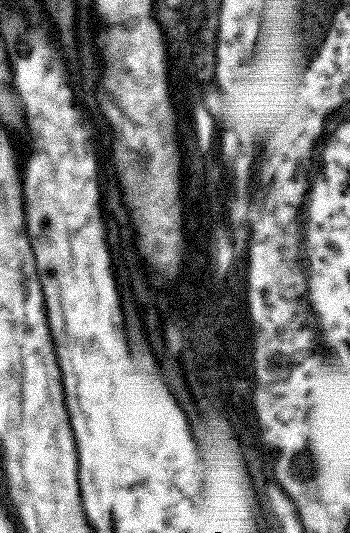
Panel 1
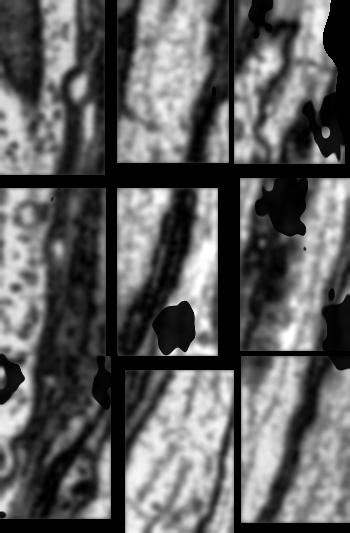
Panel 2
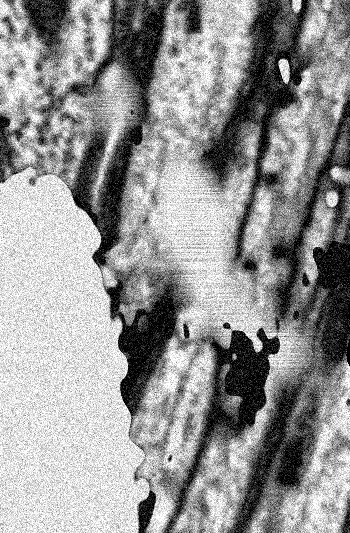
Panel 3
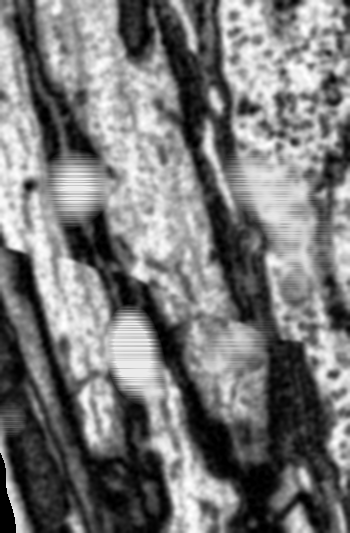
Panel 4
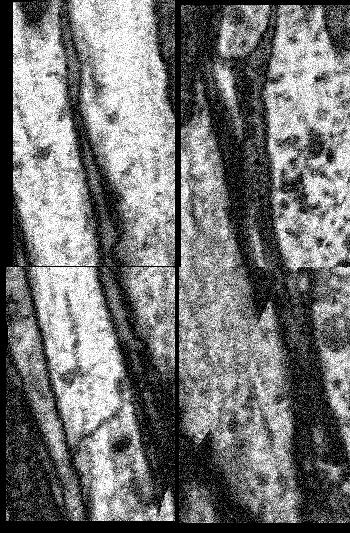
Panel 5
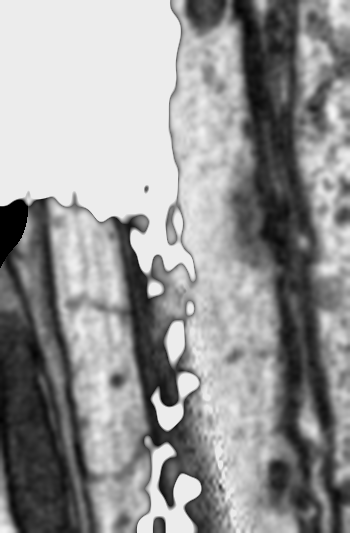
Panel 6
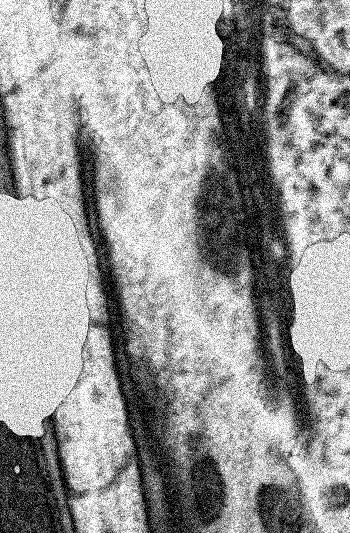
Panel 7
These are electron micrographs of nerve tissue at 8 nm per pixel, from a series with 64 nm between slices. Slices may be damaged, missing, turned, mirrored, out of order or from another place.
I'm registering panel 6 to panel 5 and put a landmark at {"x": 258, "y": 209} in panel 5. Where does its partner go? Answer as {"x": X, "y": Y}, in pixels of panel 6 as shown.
{"x": 275, "y": 124}

